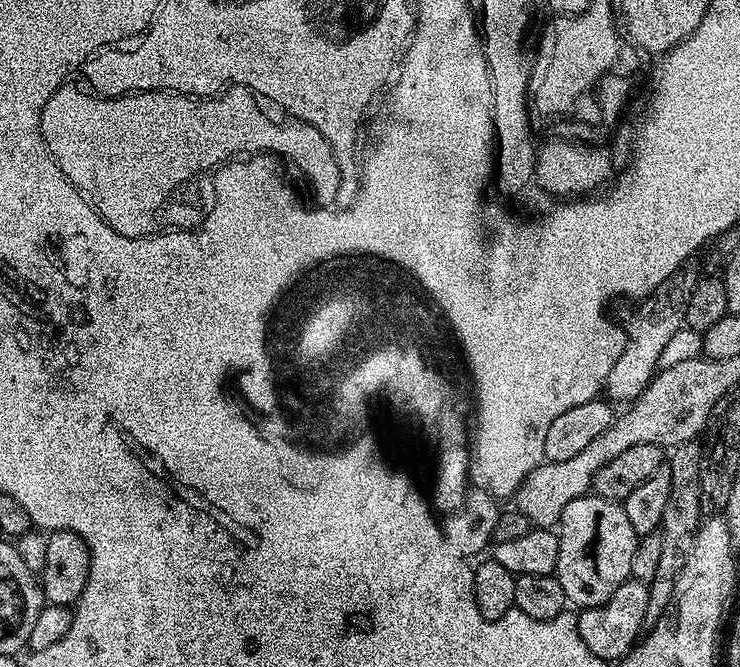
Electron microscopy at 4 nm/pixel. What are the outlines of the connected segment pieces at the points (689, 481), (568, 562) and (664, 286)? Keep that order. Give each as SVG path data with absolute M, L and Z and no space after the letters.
M699 443L677 444L667 457L666 466L670 470L670 498L666 502L666 511L662 513L659 531L662 534L662 555L658 561L658 571L648 584L650 590L650 606L648 620L656 621L668 608L674 594L674 582L678 574L682 574L682 566L686 566L686 558L690 558L690 550L694 550L694 538L702 523L700 499L702 498L702 482L700 481L700 463L706 452Z
M595 494L579 496L562 510L558 525L558 566L555 576L562 582L569 605L577 609L597 608L607 602L629 580L638 539L623 503Z
M688 271L675 272L669 280L657 286L655 292L639 305L640 313L637 314L632 328L630 327L628 345L624 347L623 354L614 364L614 370L608 375L606 392L613 401L636 401L648 389L648 383L661 367L662 350L665 349L666 342L669 342L675 332L685 323L684 311L687 308L687 300L691 298L692 288L698 281L697 274Z

